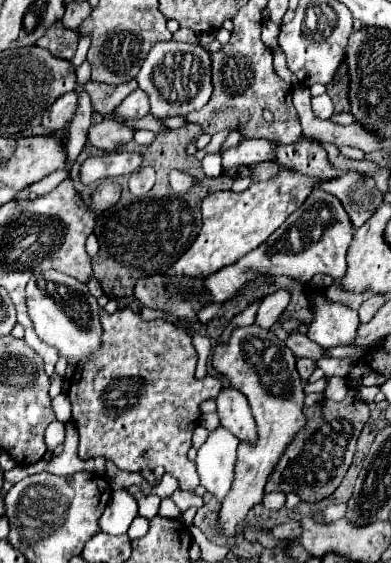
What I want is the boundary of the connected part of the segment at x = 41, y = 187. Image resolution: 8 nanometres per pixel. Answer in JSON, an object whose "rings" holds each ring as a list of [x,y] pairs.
{"rings":[[[58,170],[52,172],[48,176],[41,179],[39,182],[24,188],[17,194],[17,199],[27,199],[27,195],[29,192],[34,192],[38,196],[47,194],[55,189],[65,178],[69,177],[69,172],[65,172],[64,170]]]}

